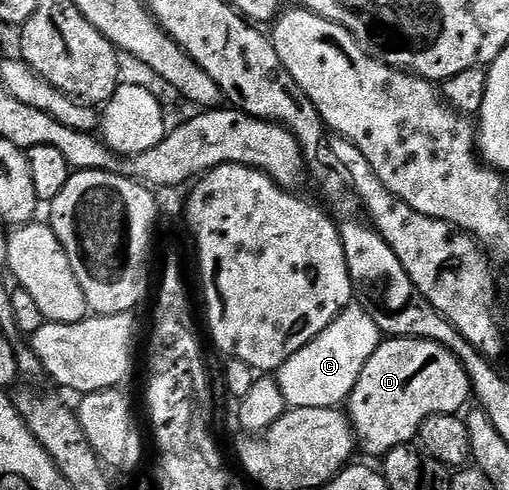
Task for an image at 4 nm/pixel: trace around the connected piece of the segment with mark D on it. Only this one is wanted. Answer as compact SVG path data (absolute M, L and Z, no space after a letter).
M388 337L378 349L374 349L370 361L366 361L354 389L348 394L346 414L359 450L364 450L368 455L383 457L396 447L411 444L419 436L420 426L422 421L426 421L426 417L463 412L464 402L469 402L471 393L472 383L454 353L434 341Z

